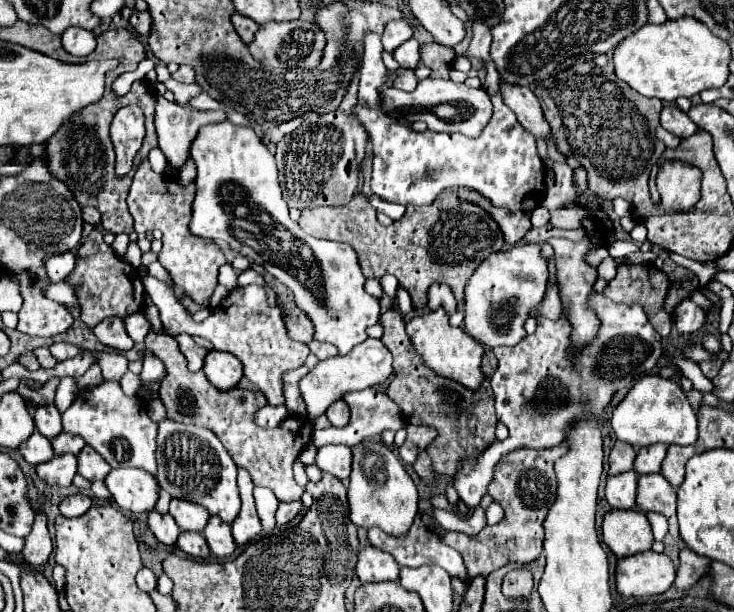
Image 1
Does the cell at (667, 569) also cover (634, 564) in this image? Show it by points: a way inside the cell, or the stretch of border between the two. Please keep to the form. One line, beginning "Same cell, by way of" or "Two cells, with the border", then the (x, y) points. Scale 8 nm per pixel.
Same cell, by way of (651, 571)

